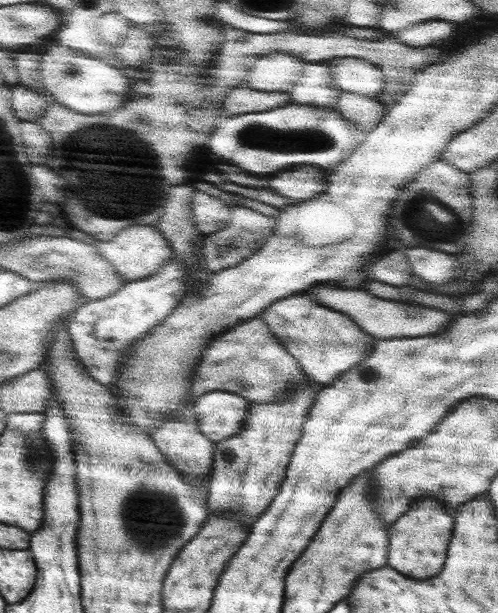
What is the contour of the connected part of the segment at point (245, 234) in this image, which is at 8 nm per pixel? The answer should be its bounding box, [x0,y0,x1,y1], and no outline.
[203,207,278,272]

